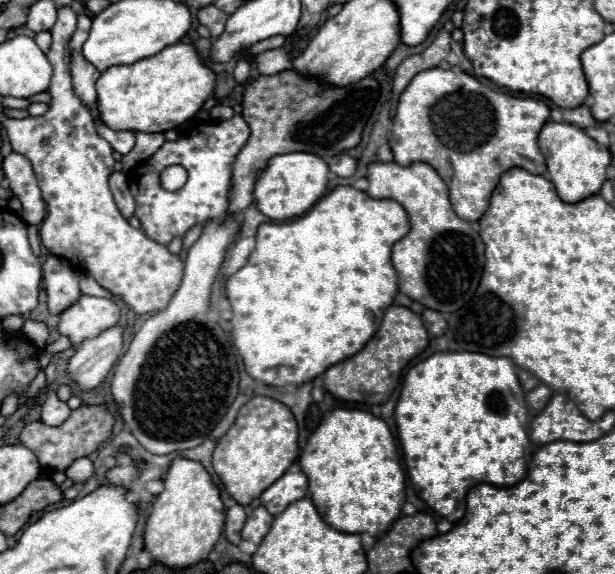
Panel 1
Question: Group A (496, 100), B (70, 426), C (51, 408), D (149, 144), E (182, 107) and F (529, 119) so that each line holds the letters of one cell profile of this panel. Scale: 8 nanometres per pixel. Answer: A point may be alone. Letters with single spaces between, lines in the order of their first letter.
A F
B
C
D
E

